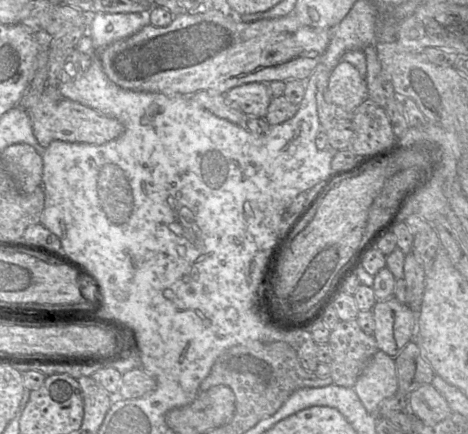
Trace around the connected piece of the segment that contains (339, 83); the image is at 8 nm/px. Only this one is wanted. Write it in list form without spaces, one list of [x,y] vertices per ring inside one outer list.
[[[345,61],[331,71],[327,88],[331,102],[348,112],[353,112],[367,98],[365,78]]]

